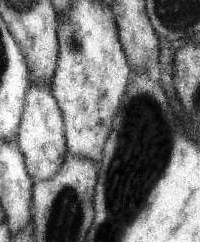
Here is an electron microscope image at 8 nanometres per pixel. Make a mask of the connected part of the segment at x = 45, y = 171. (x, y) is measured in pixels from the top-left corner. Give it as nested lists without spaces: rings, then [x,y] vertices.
[[[30,81],[30,89],[24,99],[24,113],[16,137],[18,147],[25,157],[26,167],[34,182],[50,179],[58,173],[60,165],[65,162],[68,148],[64,133],[64,116],[58,107],[52,88]]]

